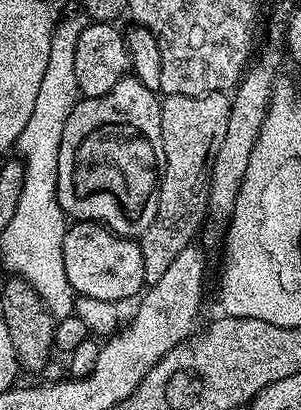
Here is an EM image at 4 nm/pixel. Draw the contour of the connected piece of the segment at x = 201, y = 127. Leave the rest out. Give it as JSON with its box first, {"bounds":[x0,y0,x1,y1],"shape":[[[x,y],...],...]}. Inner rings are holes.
{"bounds":[140,92,230,285],"shape":[[[213,92],[203,96],[176,94],[175,96],[166,96],[162,100],[160,130],[162,131],[162,162],[164,167],[158,181],[156,218],[152,222],[152,226],[148,226],[148,230],[140,237],[147,285],[160,282],[160,278],[164,278],[164,273],[168,271],[168,266],[172,266],[176,254],[180,254],[180,250],[191,247],[195,243],[194,235],[197,234],[202,220],[204,224],[207,219],[210,167],[216,158],[216,150],[220,150],[220,142],[224,142],[224,133],[228,130],[229,113],[230,96],[224,92]]]}

